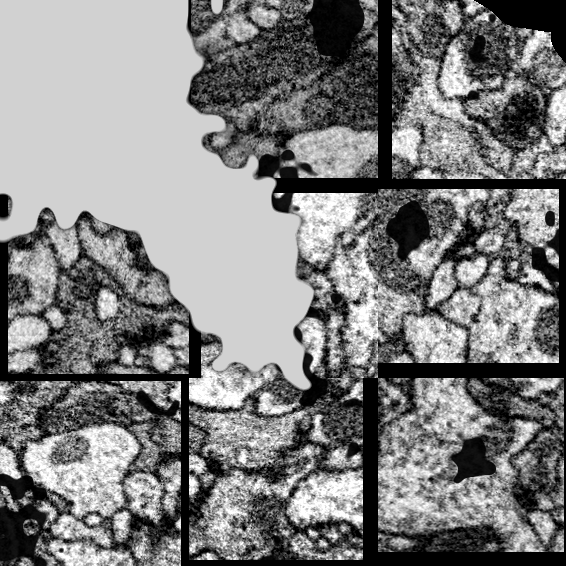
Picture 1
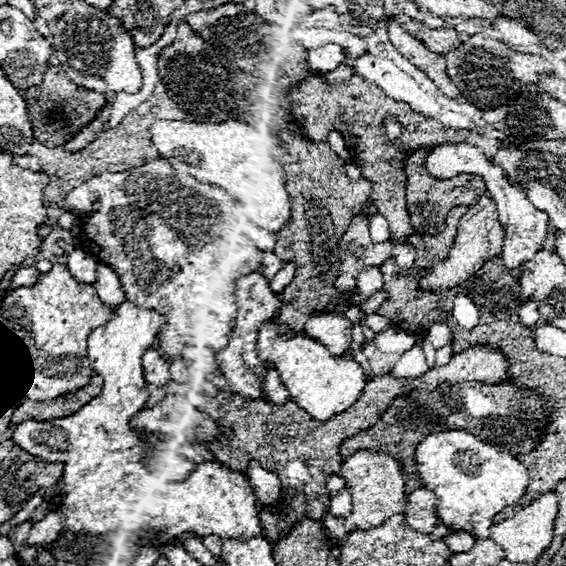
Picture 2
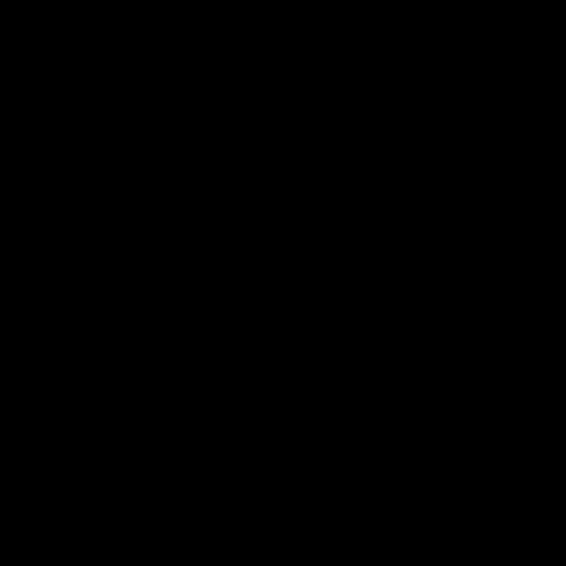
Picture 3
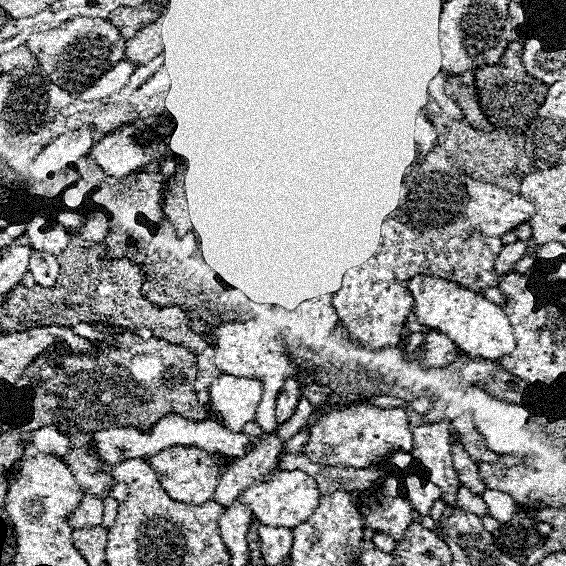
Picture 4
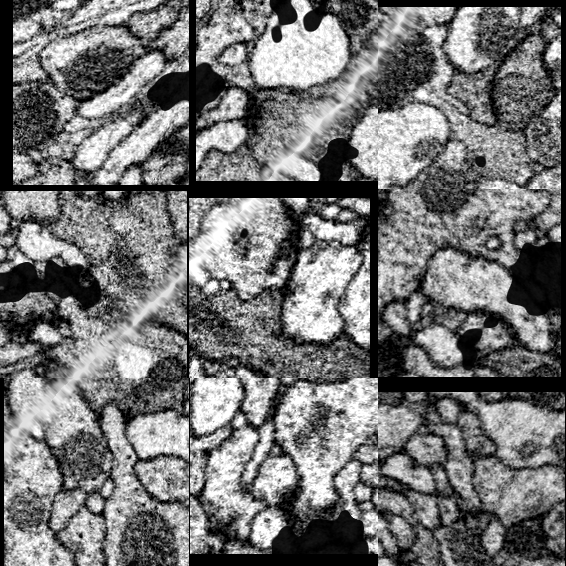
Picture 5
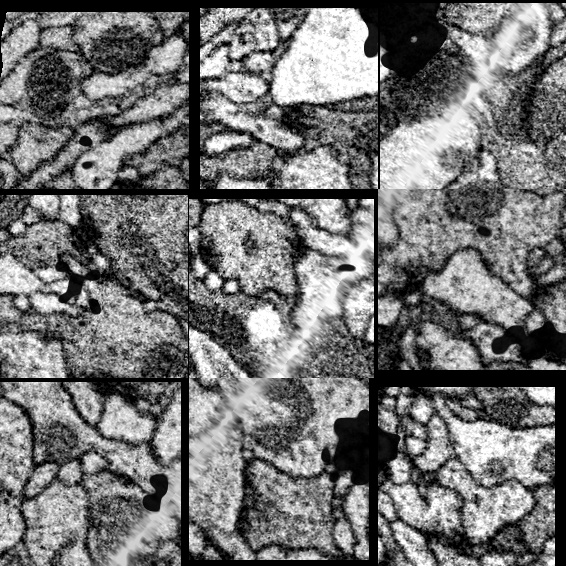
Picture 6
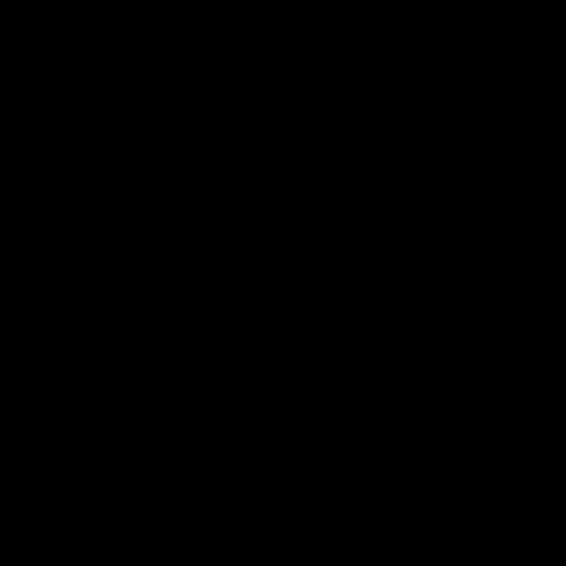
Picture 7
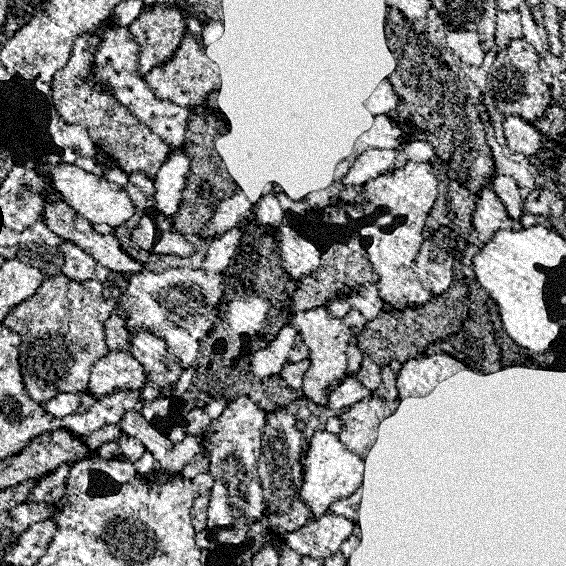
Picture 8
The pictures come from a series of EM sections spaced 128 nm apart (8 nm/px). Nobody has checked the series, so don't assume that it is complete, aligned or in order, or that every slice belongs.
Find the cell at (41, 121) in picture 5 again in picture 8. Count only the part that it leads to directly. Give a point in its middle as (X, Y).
(465, 4)

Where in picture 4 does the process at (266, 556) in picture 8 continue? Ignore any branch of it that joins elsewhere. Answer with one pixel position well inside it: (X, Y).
(439, 350)

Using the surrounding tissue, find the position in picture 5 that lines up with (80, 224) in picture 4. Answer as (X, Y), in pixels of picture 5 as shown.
(66, 240)

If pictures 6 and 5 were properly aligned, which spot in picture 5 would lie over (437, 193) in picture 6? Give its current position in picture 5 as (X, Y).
(424, 187)

